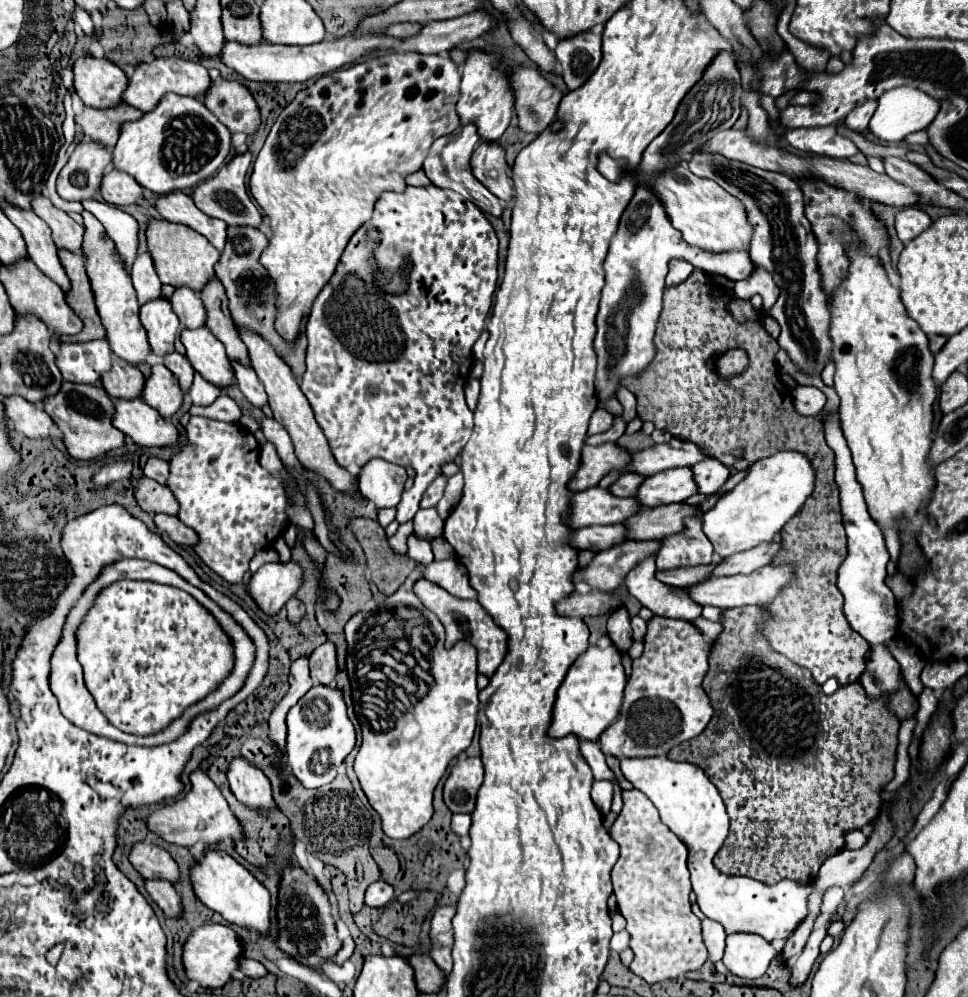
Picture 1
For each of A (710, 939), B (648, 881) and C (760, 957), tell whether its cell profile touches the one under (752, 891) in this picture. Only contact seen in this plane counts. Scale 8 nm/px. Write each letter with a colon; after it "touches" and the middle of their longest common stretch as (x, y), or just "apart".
A: touches (717, 922)
B: touches (670, 830)
C: touches (751, 933)

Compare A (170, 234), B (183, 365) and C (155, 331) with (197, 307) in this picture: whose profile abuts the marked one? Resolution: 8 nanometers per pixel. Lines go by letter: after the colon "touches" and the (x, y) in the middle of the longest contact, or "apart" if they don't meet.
A: touches (188, 288)
B: apart
C: touches (175, 312)

